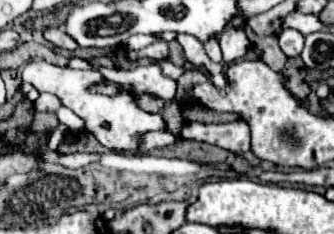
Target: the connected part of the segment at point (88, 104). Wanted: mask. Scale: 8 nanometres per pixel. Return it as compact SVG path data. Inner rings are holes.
M29 62L23 68L23 82L33 84L39 92L51 92L57 94L61 98L61 104L67 108L71 108L77 116L81 116L85 120L85 130L91 132L93 136L97 136L97 140L111 148L111 150L127 150L127 152L137 152L137 136L147 132L147 130L165 130L165 124L161 120L161 116L157 114L147 114L143 110L137 108L135 98L127 92L109 98L103 94L93 94L87 90L89 84L101 82L101 74L99 72L83 72L83 70L73 70L73 68L61 68L49 62ZM103 122L109 122L109 130L101 128Z

